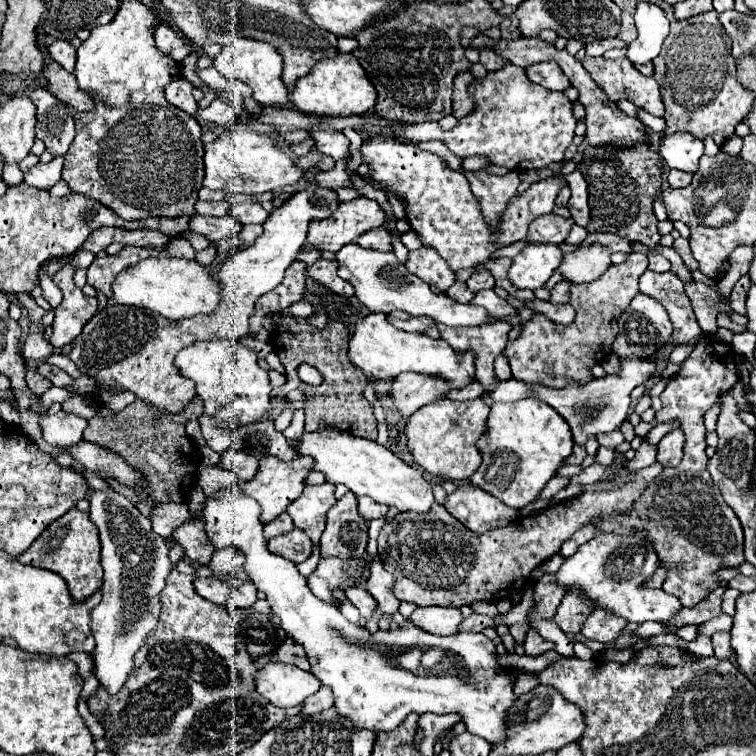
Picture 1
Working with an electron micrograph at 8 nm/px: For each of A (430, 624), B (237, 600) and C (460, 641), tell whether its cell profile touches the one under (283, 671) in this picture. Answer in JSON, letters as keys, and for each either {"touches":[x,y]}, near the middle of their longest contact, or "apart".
{"A":"apart","B":"apart","C":{"touches":[316,678]}}

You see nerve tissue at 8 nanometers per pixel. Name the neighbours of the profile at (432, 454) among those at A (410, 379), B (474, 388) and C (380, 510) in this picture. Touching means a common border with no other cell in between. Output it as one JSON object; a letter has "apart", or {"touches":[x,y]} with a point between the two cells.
{"A":{"touches":[424,405]},"B":{"touches":[463,400]},"C":"apart"}

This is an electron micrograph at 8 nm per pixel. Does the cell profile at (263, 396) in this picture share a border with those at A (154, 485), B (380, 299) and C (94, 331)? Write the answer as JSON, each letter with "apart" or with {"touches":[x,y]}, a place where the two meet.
{"A":{"touches":[203,405]},"B":"apart","C":{"touches":[189,345]}}

